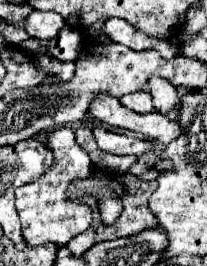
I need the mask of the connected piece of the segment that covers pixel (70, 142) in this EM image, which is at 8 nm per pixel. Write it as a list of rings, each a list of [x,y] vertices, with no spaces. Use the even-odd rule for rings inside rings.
[[[58,128],[56,132],[52,132],[46,140],[46,146],[52,148],[54,152],[52,168],[44,172],[40,178],[36,178],[34,182],[16,188],[16,210],[28,246],[40,246],[46,242],[64,246],[68,244],[68,240],[84,232],[92,222],[90,206],[68,196],[68,186],[74,180],[84,180],[92,176],[92,162],[88,154],[76,144],[74,132],[70,128]]]

